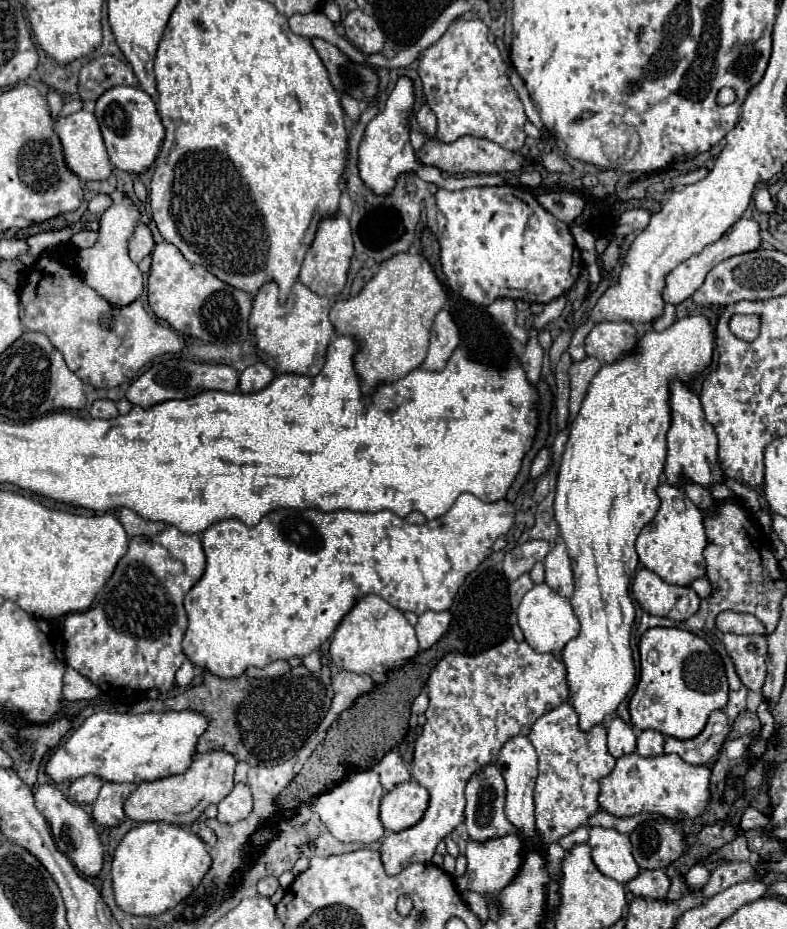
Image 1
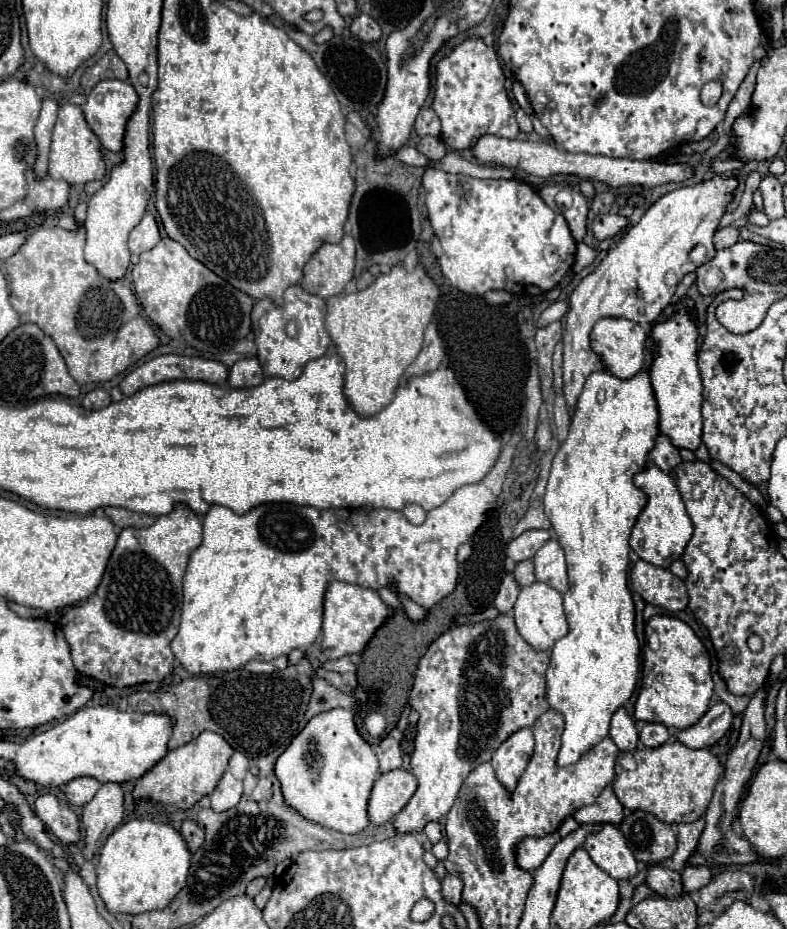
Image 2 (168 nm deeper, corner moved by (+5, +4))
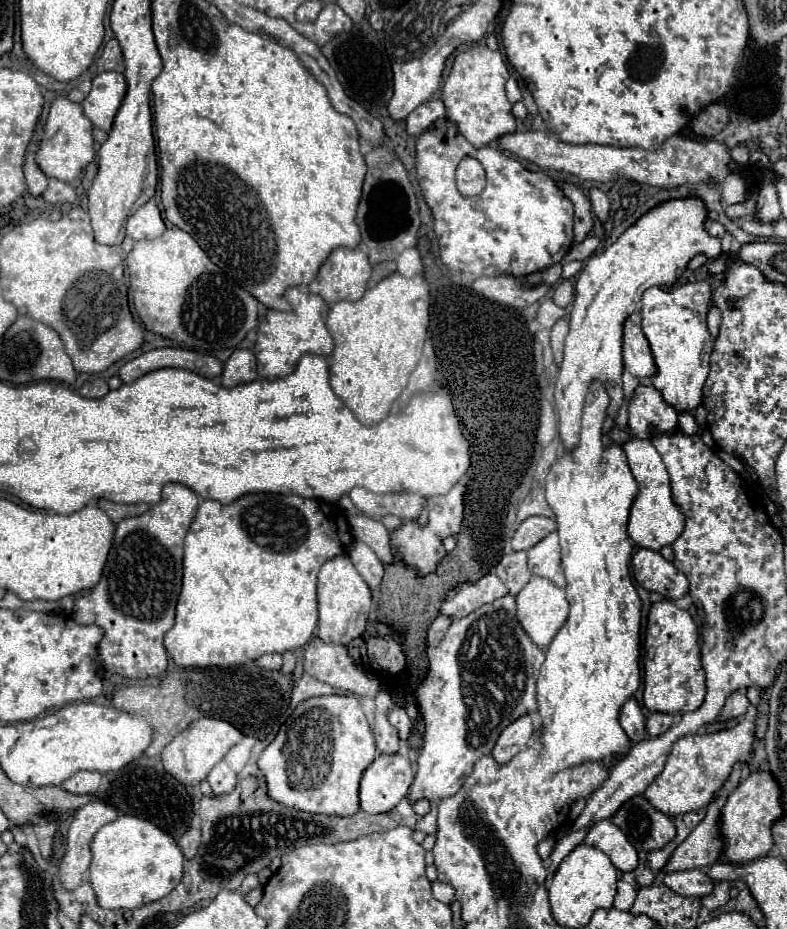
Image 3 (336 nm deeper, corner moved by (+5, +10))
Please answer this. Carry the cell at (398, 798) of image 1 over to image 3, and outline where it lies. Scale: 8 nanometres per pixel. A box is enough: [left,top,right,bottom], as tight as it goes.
[361,754,413,814]

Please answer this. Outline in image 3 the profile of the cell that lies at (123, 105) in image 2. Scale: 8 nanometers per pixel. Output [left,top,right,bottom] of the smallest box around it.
[83,72,127,132]

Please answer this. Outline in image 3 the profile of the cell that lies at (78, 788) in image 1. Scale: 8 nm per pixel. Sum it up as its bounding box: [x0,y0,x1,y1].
[61,772,99,794]

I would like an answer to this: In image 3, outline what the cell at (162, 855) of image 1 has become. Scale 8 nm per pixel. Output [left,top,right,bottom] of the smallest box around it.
[89,816,183,910]

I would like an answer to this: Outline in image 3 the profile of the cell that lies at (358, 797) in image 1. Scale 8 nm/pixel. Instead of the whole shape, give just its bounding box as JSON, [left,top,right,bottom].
[257,694,377,816]

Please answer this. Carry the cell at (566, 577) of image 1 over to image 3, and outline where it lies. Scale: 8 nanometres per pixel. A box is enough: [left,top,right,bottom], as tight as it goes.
[527,532,566,590]

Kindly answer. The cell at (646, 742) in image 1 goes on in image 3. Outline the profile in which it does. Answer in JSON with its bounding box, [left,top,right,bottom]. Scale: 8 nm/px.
[647,712,673,736]

